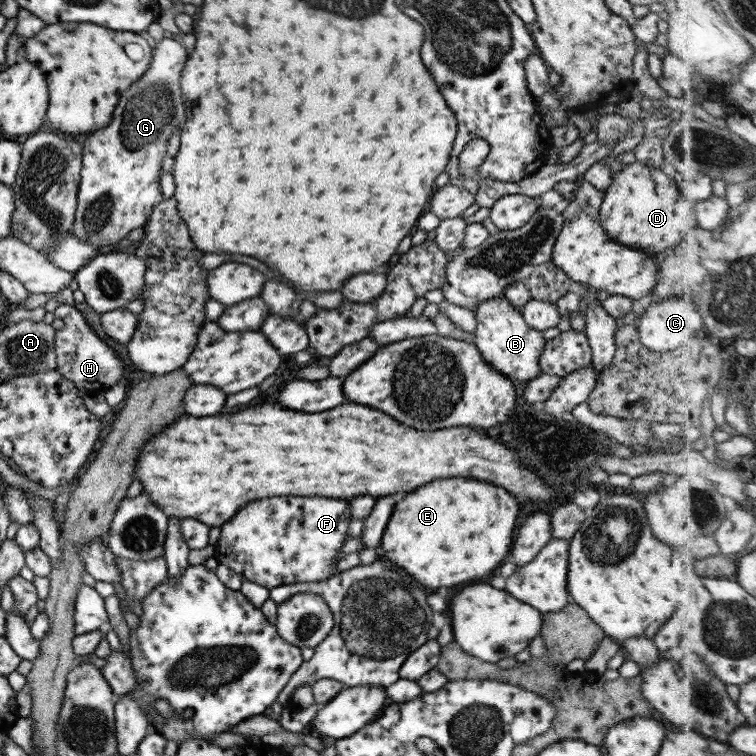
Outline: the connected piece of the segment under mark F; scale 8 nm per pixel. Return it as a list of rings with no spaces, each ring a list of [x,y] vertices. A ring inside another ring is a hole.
[[[278,496],[252,501],[220,527],[221,533],[214,545],[213,556],[219,564],[228,566],[238,574],[242,581],[255,582],[264,588],[326,580],[337,570],[336,556],[347,540],[351,519],[350,503],[345,499]]]

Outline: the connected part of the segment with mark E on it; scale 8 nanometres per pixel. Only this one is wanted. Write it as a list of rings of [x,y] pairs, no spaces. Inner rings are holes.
[[[448,478],[432,480],[395,504],[381,547],[384,556],[404,568],[426,588],[456,586],[492,574],[512,546],[520,506],[516,498],[494,484]]]

